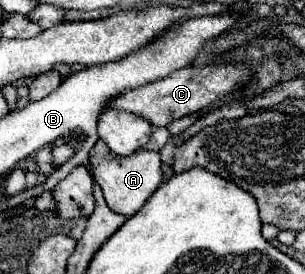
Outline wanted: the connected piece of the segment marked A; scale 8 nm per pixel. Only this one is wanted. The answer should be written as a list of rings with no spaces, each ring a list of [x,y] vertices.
[[[97,141],[89,155],[89,161],[93,167],[93,177],[103,189],[107,205],[111,207],[111,211],[121,213],[125,217],[131,217],[133,213],[137,213],[143,207],[143,203],[163,183],[161,159],[159,159],[159,153],[155,153],[155,151],[137,151],[127,157],[115,157],[113,153],[107,153],[103,141]]]

